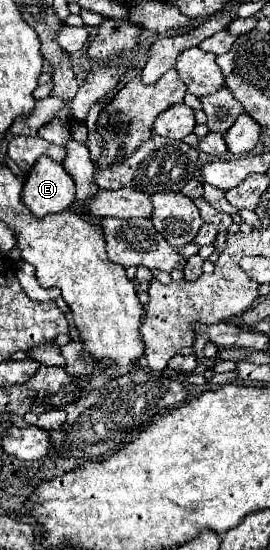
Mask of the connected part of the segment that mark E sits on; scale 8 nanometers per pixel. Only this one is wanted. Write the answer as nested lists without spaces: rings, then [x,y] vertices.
[[[50,157],[38,159],[38,165],[34,165],[22,189],[22,201],[36,217],[70,209],[74,197],[74,179],[62,165],[50,161]]]

